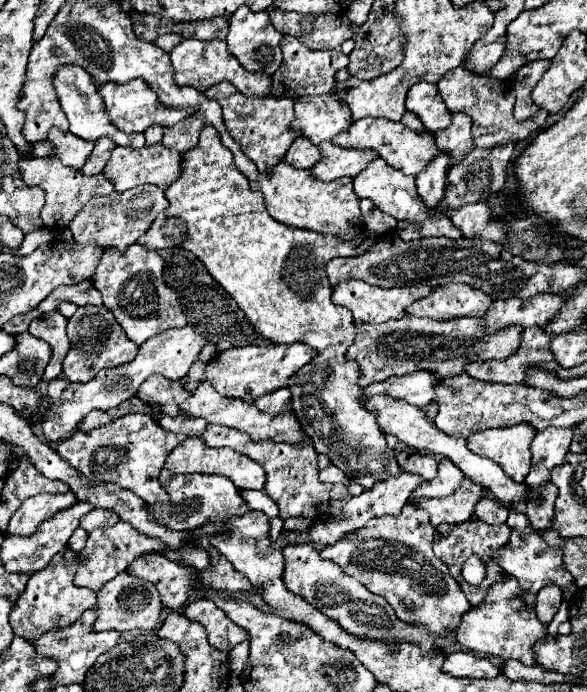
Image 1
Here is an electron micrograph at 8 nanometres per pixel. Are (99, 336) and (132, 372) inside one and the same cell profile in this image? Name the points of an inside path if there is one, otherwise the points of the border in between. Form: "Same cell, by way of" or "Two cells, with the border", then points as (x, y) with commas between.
Two cells, with the border (62, 376), (70, 382), (89, 382), (100, 370), (115, 368), (116, 366), (131, 362), (138, 353), (138, 347)

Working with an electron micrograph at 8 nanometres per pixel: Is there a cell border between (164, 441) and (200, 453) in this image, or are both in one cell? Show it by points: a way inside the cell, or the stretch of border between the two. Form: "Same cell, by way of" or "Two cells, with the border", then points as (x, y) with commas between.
Two cells, with the border (165, 487), (159, 481), (163, 465), (166, 463), (170, 452), (176, 446), (183, 443), (187, 437)

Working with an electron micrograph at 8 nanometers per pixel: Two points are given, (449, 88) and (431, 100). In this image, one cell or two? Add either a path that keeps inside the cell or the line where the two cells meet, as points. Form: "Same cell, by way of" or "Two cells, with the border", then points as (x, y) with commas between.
Two cells, with the border (438, 85), (440, 96), (442, 96), (442, 98), (444, 99), (444, 102), (446, 103), (446, 106), (448, 107), (448, 110), (451, 113)

